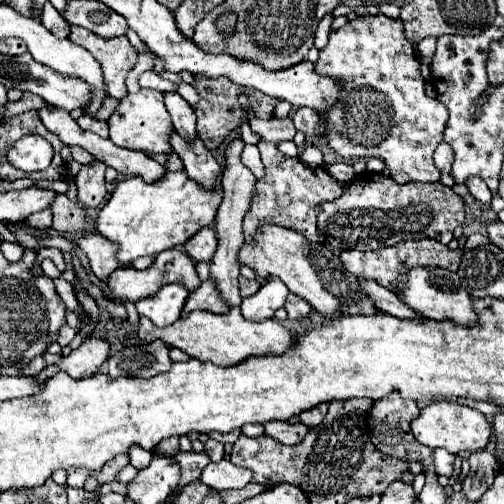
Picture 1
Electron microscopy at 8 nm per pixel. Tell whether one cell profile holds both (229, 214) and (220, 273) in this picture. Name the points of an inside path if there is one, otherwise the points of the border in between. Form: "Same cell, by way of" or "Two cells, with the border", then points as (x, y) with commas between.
Same cell, by way of (229, 258)

